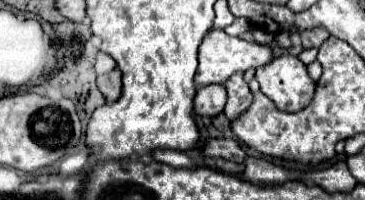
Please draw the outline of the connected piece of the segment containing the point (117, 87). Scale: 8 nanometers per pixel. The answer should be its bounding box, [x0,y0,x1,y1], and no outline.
[97,69,121,103]

